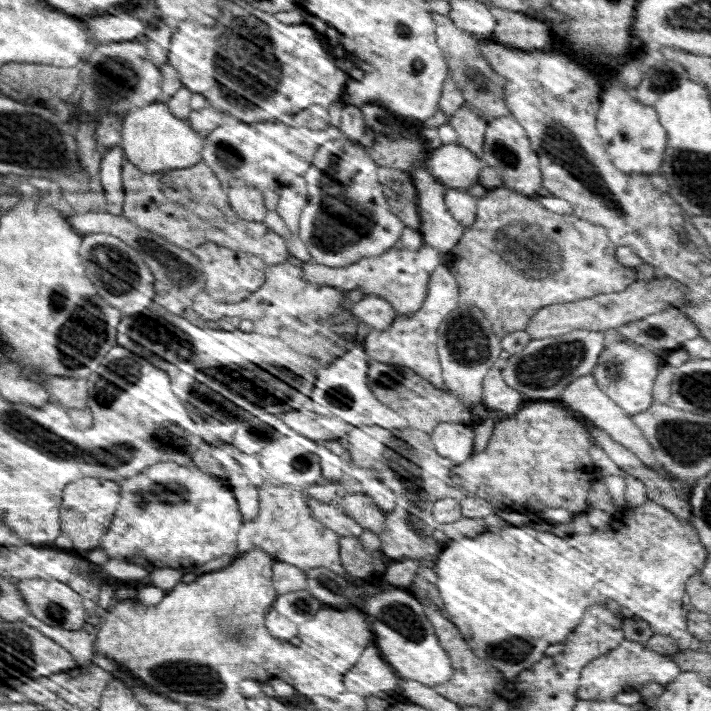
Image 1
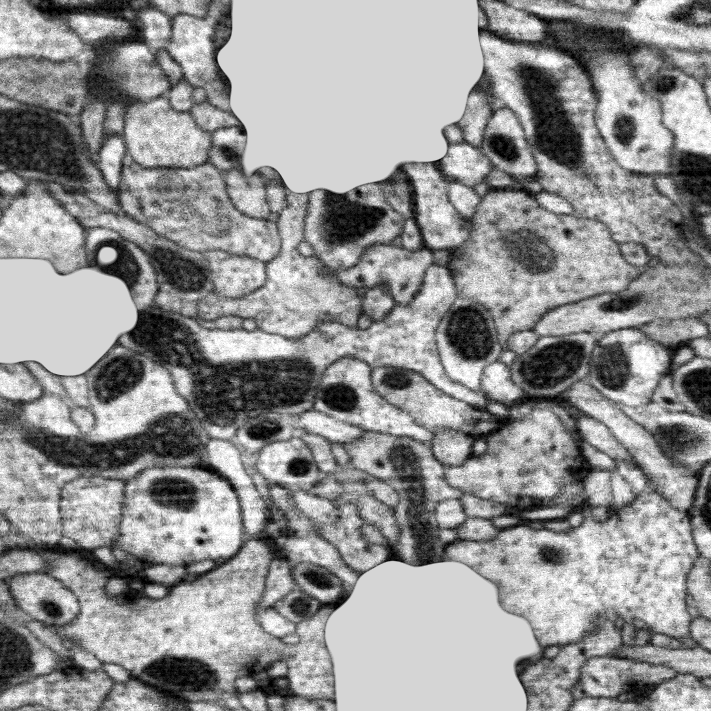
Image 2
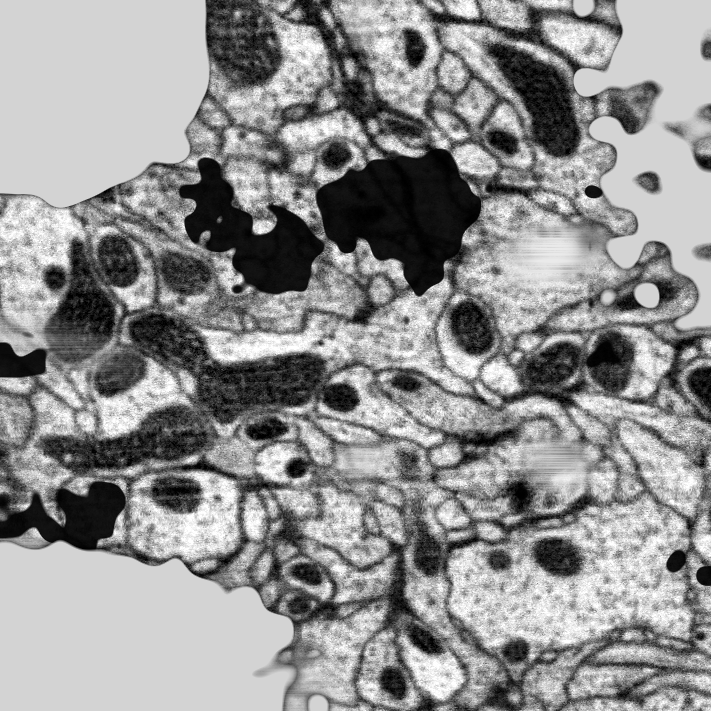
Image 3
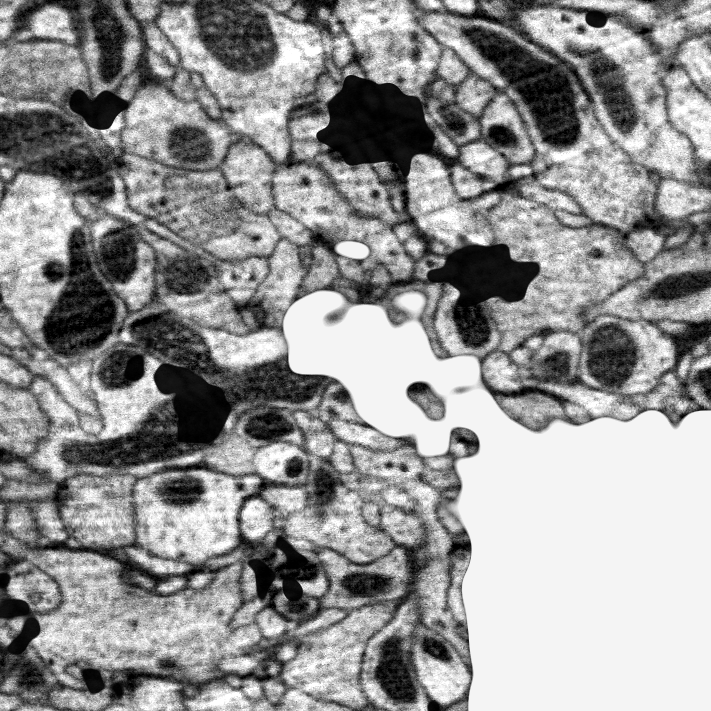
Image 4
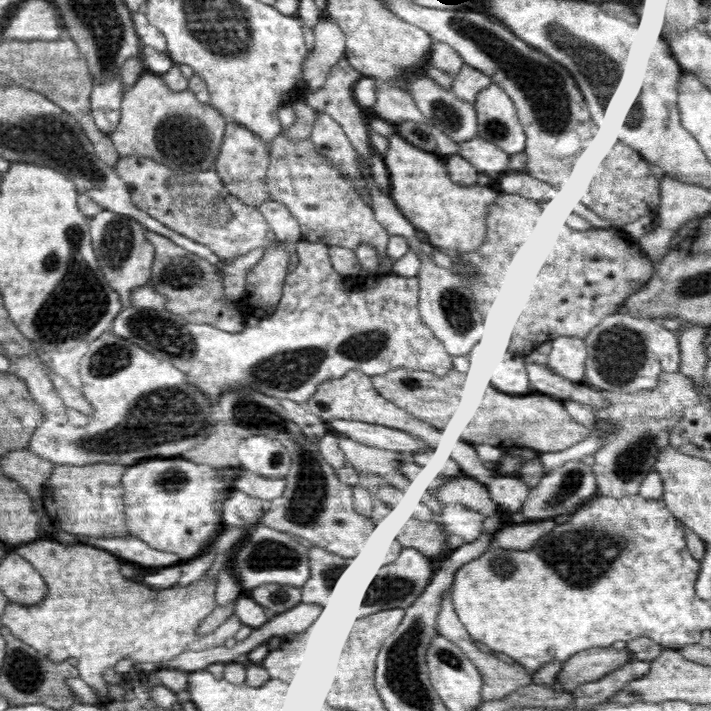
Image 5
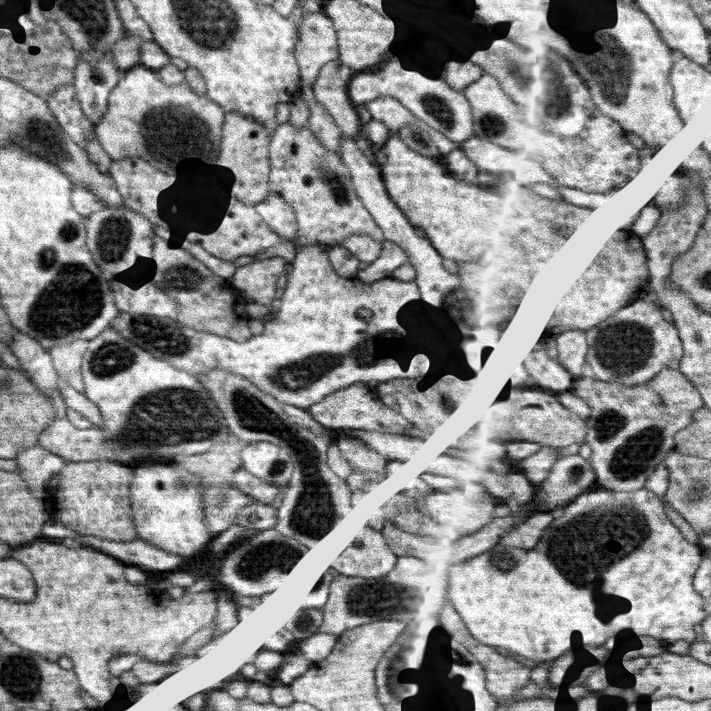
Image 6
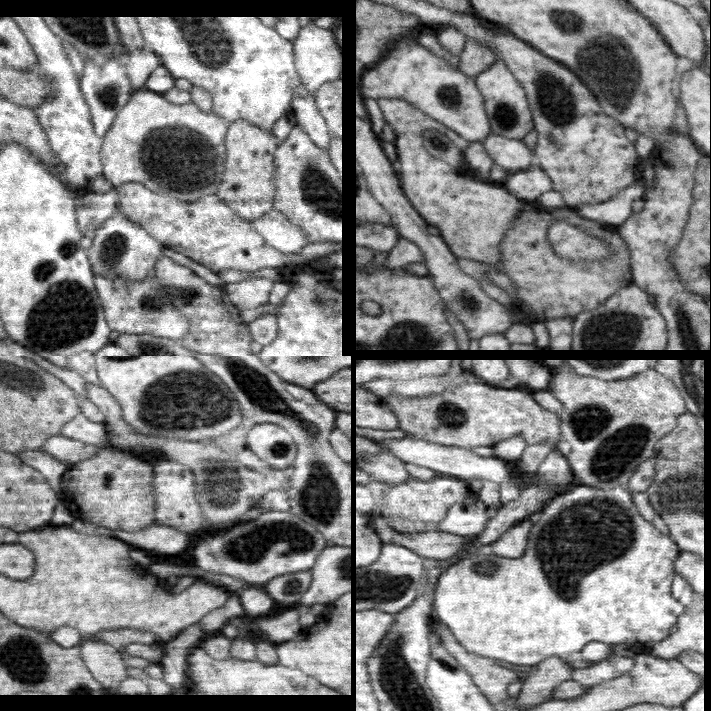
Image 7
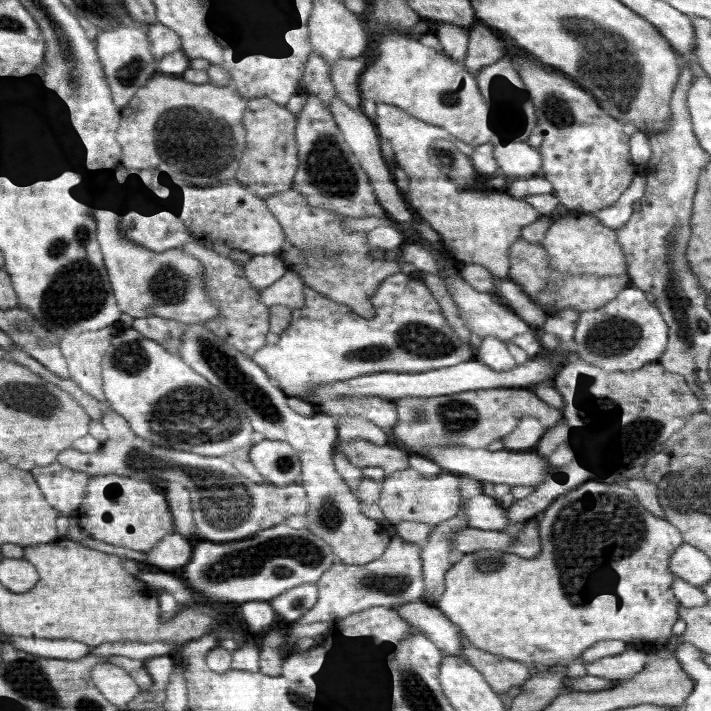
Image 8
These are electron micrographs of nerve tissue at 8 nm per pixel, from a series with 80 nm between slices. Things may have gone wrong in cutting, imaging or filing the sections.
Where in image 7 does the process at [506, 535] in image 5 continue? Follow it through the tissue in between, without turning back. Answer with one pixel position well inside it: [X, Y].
[513, 544]

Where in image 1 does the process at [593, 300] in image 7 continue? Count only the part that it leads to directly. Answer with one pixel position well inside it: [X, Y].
[517, 257]

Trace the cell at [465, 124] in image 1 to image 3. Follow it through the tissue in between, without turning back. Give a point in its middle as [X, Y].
[475, 101]

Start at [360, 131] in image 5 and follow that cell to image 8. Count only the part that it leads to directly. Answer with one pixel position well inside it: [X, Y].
[346, 74]

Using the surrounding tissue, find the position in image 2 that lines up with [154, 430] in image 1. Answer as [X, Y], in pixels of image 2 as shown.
[154, 430]

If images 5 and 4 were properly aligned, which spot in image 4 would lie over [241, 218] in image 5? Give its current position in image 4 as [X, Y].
[249, 222]

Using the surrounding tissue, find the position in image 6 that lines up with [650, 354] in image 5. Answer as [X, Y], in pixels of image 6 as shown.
[654, 352]

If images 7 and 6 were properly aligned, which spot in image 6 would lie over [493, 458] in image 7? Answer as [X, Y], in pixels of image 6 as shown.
[508, 453]

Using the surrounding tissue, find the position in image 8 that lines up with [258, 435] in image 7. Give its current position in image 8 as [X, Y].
[263, 452]

